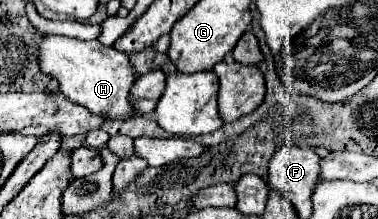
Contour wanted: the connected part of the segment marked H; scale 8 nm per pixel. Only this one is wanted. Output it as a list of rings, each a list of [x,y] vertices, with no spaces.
[[[46,35],[46,39],[40,43],[38,59],[40,69],[58,79],[60,91],[70,101],[106,119],[132,119],[134,107],[130,99],[130,89],[138,75],[126,53],[120,53],[114,47],[106,47],[96,39],[80,41],[72,37]]]

